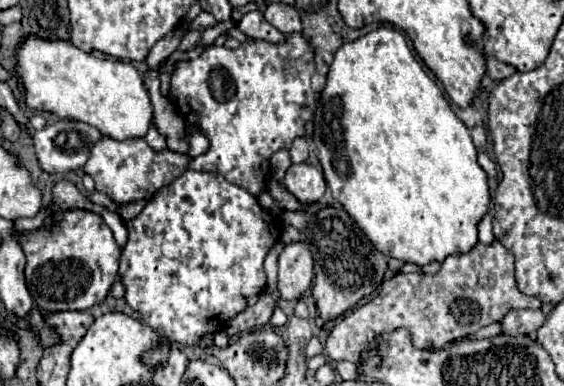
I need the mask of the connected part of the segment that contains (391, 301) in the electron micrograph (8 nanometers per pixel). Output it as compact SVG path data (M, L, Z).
M494 242L490 246L476 244L466 254L448 256L442 262L442 268L438 274L404 274L404 272L394 274L394 278L390 278L388 282L382 284L380 292L372 300L368 300L362 306L356 306L354 310L350 310L348 314L344 314L338 320L338 324L334 326L334 330L330 332L330 336L326 340L324 350L330 356L330 360L334 360L334 362L338 362L338 360L358 362L360 354L366 348L376 344L378 334L392 332L396 328L410 330L412 342L416 348L444 348L448 342L454 342L458 338L466 338L466 336L478 332L482 326L488 326L488 324L502 320L514 308L528 308L528 302L533 309L539 309L542 305L537 298L528 298L516 288L512 252L508 248L504 248L500 242Z

